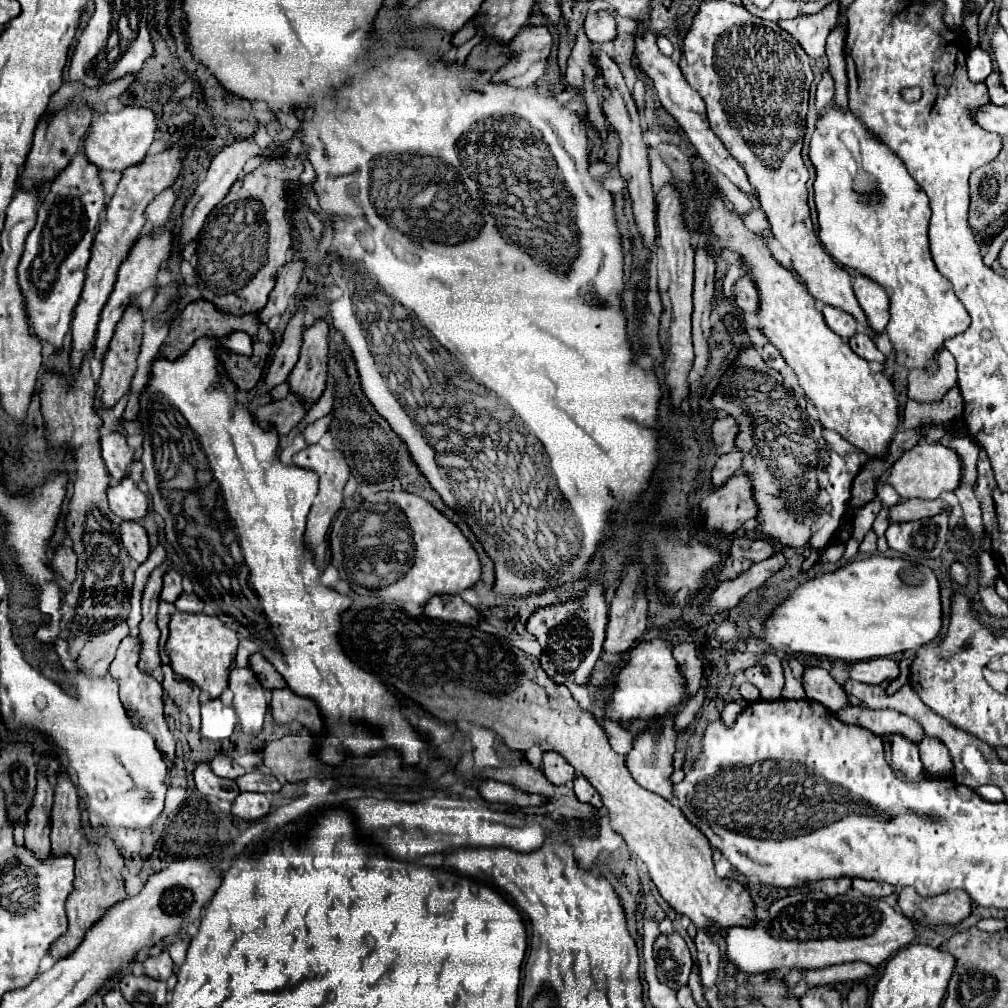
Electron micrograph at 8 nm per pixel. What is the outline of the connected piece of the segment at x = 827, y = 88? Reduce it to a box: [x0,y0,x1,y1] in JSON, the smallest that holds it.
[816,70,834,112]

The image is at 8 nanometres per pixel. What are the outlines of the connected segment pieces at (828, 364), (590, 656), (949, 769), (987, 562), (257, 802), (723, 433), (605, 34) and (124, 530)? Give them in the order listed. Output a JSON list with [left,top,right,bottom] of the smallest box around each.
[[708,196,900,458],[526,580,608,686],[920,738,954,780],[976,552,998,586],[232,792,270,820],[712,416,738,454],[584,10,616,42],[120,522,150,564]]

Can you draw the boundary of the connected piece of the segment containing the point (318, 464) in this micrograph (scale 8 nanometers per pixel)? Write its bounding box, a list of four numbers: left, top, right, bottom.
[292,444,350,550]

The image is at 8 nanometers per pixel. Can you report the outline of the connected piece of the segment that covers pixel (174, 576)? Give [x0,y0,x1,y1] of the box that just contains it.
[160,570,182,602]

